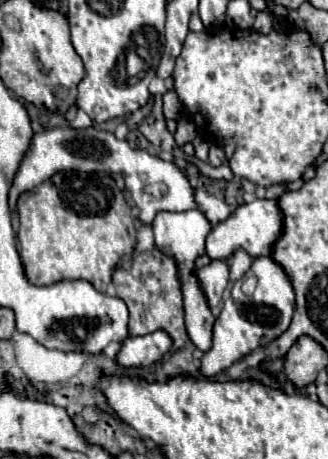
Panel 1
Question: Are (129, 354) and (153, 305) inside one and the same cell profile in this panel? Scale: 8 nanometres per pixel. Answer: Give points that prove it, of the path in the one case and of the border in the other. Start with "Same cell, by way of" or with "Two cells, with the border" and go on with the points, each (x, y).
Two cells, with the border (129, 337), (145, 336), (145, 334), (150, 334), (157, 330), (165, 330), (173, 339), (174, 348)

